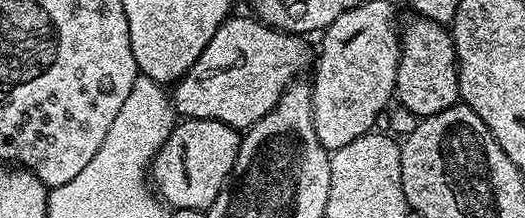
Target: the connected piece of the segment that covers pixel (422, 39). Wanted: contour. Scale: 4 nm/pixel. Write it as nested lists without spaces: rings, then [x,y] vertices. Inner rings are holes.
[[[414,18],[401,33],[401,59],[396,72],[396,100],[418,119],[450,109],[460,100],[457,56],[452,34],[442,25],[425,18]]]

